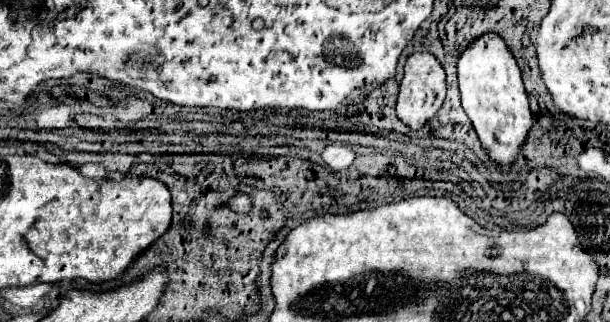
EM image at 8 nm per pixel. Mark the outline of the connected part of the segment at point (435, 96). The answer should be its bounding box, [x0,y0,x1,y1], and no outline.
[396,52,446,130]

